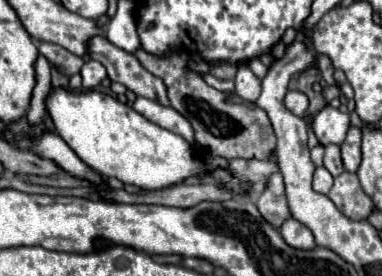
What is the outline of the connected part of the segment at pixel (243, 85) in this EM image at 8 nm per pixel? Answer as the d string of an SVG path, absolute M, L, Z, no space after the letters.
M239 66L237 68L237 78L235 78L235 92L247 100L255 102L261 92L261 80L255 78L255 74L249 70L249 66Z

